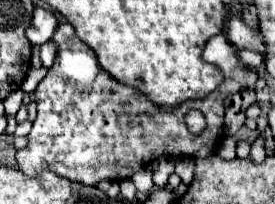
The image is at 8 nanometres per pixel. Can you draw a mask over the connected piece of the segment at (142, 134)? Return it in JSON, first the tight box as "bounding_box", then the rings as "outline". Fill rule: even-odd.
{"bounding_box":[16,23,258,185],"outline":[[[70,23],[58,25],[50,41],[56,45],[56,59],[34,91],[38,117],[28,135],[28,145],[16,153],[18,169],[28,177],[52,171],[82,185],[96,185],[102,179],[128,179],[160,155],[208,157],[216,153],[224,135],[224,99],[232,93],[254,89],[258,81],[254,71],[246,71],[240,65],[236,47],[224,35],[218,35],[206,45],[204,59],[224,71],[224,83],[206,99],[162,111],[154,103],[148,103],[140,91],[114,81],[100,69],[94,51],[76,37]],[[190,109],[202,111],[208,121],[208,127],[200,135],[192,135],[184,123],[184,115]]]}

